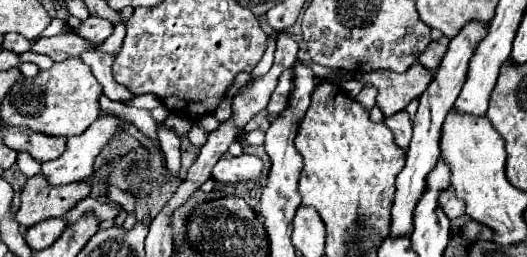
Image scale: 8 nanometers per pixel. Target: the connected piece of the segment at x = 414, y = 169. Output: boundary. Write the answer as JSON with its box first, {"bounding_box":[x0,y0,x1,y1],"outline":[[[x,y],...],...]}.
{"bounding_box":[390,19,488,239],"outline":[[[474,19],[472,23],[466,23],[460,33],[450,41],[448,51],[444,59],[440,61],[440,67],[434,71],[434,79],[428,85],[428,89],[420,95],[420,107],[414,117],[414,135],[410,141],[410,147],[406,151],[406,165],[396,177],[396,193],[394,193],[394,205],[392,205],[392,227],[390,235],[392,239],[400,235],[412,233],[412,219],[416,203],[420,203],[424,191],[426,191],[426,177],[436,167],[440,159],[440,135],[442,135],[442,123],[446,113],[452,109],[452,103],[456,101],[456,95],[460,95],[460,87],[464,85],[464,75],[468,73],[468,59],[472,59],[472,51],[476,51],[476,43],[484,39],[488,31],[488,23],[480,23]]]}

